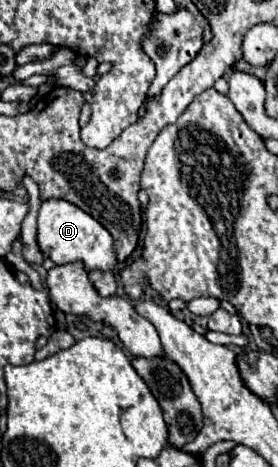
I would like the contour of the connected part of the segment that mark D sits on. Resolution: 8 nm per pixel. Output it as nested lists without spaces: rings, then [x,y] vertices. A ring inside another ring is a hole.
[[[64,199],[42,201],[38,211],[38,247],[42,255],[52,259],[56,265],[82,261],[88,271],[110,271],[116,265],[116,253],[110,233],[94,217]]]

